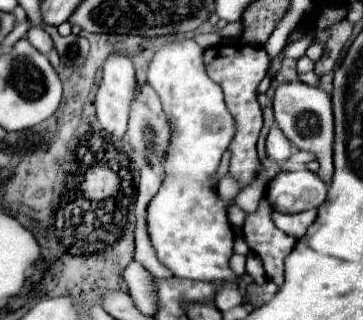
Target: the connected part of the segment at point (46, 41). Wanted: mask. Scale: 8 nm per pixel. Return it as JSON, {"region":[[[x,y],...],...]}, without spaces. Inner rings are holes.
{"region":[[[31,27],[27,33],[29,43],[33,43],[33,47],[37,47],[43,55],[47,55],[53,49],[53,41],[51,37],[41,29],[41,27]]]}

